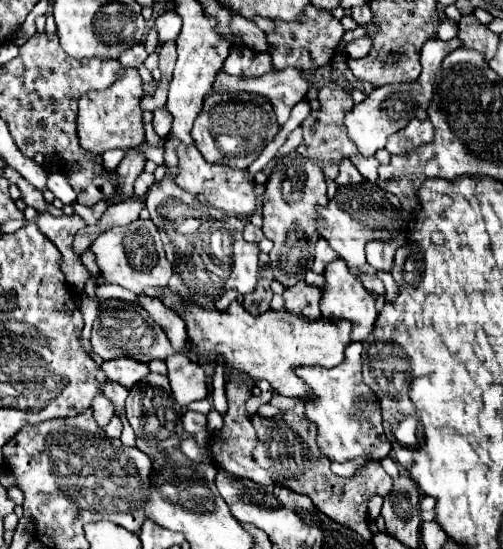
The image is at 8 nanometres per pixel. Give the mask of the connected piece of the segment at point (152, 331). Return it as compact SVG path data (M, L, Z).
M105 300L99 304L99 314L95 318L91 332L91 346L93 352L99 354L103 360L129 356L141 364L147 364L155 358L163 360L173 354L173 348L163 328L139 304L131 304L123 300Z

